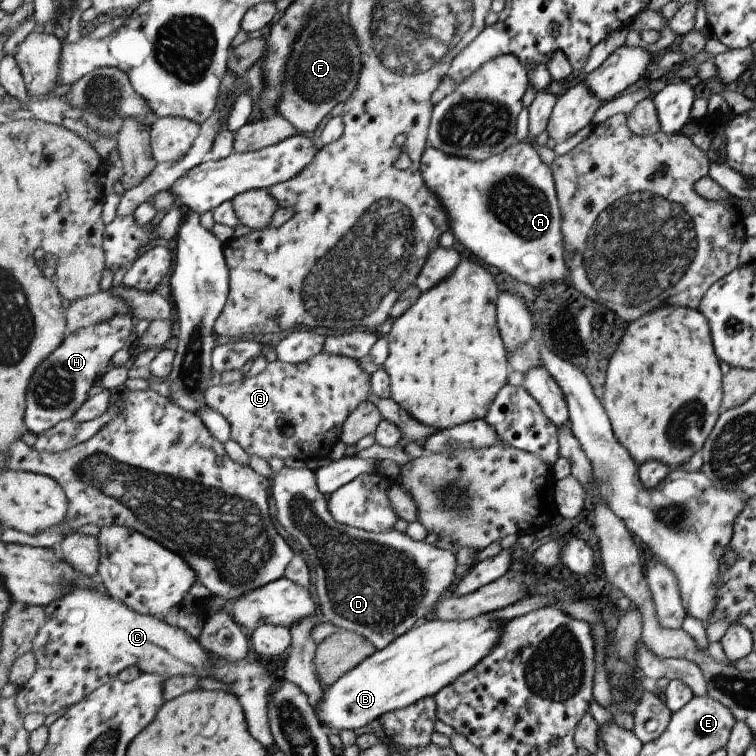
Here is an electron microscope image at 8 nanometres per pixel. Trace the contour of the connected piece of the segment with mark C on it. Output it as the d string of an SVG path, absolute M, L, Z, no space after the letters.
M75 588L67 592L63 598L44 606L47 612L47 622L41 628L34 642L33 652L37 657L37 672L33 678L21 687L16 696L17 708L23 714L39 712L39 714L57 714L63 709L72 707L87 698L101 686L107 684L123 670L132 666L139 666L139 670L145 674L159 674L166 678L172 676L198 676L199 678L214 678L223 682L227 688L237 695L241 706L245 709L248 717L249 730L252 735L269 748L276 748L276 738L273 736L272 726L269 718L269 696L280 683L280 678L273 672L267 670L267 661L263 658L250 659L245 656L239 662L231 662L225 656L210 653L189 632L171 626L164 619L155 616L139 614L136 610L129 608L125 602L113 598L104 590L93 590L93 588Z

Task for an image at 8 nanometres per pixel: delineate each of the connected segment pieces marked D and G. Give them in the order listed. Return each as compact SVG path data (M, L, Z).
M285 466L279 472L273 471L273 479L270 481L278 523L299 540L305 548L306 560L315 568L315 589L322 614L335 626L361 634L376 646L377 651L387 648L413 627L428 620L439 601L447 597L457 584L457 553L427 542L417 542L406 532L394 529L372 533L339 524L328 509L329 497L319 490L315 470Z
M323 352L301 364L293 364L276 359L267 368L252 377L243 376L231 384L212 385L205 392L207 406L221 414L231 426L230 438L239 442L247 452L265 461L273 458L296 458L306 461L310 458L322 459L342 440L343 426L354 410L362 402L369 401L374 393L372 374L361 368L359 360Z

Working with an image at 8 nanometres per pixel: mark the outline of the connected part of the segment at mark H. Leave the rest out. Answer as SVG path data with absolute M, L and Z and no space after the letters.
M117 314L107 322L89 326L69 334L68 338L33 374L29 382L25 422L31 433L41 434L65 419L73 419L75 413L87 402L87 394L99 376L105 376L115 352L127 348L127 340L133 334L133 315Z

